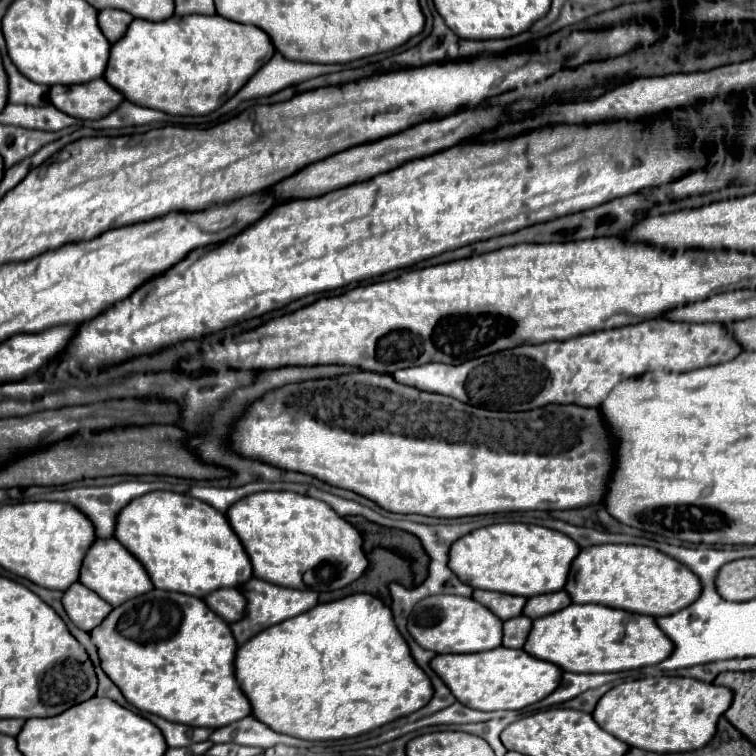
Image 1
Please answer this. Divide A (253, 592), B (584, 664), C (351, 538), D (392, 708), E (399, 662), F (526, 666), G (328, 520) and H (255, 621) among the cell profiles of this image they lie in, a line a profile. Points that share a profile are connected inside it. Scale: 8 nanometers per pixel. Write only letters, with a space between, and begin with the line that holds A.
A H
B
C G
D E
F

